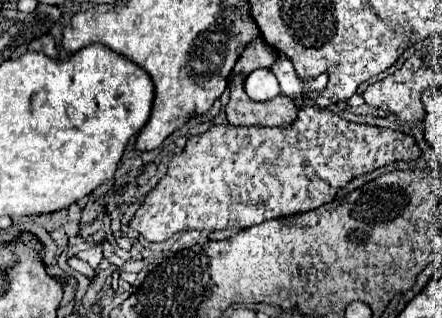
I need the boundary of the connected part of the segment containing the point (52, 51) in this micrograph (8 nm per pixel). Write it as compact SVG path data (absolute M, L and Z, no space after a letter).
M44 34L40 38L34 38L30 44L28 44L28 50L38 50L38 52L44 52L46 56L50 58L56 58L58 56L58 50L56 50L56 44L54 44L54 38L50 34Z

